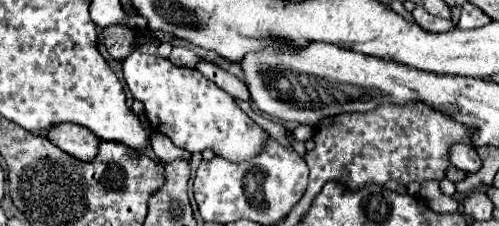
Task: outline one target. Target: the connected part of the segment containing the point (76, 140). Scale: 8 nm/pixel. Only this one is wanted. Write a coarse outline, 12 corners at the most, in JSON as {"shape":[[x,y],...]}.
{"shape":[[52,125],[46,137],[80,161],[100,145],[80,125]]}

